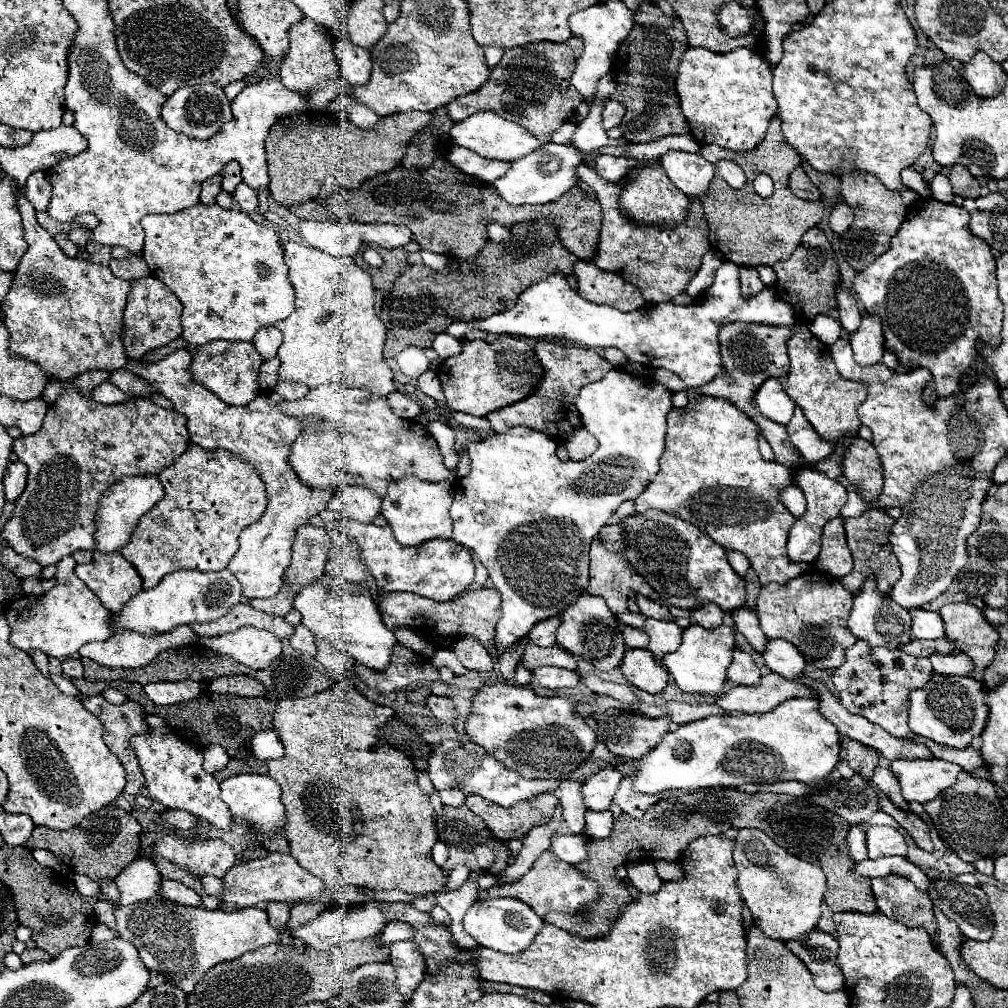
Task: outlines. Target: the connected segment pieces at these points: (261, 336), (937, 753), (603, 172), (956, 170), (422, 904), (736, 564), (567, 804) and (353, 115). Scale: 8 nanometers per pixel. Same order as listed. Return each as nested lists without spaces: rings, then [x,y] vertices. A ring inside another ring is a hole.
[[[264,327],[254,335],[252,343],[260,355],[276,355],[282,343],[282,333],[278,327]]]
[[[912,737],[914,743],[922,743],[926,745],[934,757],[938,759],[944,759],[944,761],[950,761],[950,763],[956,763],[960,765],[964,771],[974,771],[976,767],[982,767],[982,757],[980,757],[980,751],[974,749],[974,747],[966,747],[966,749],[952,749],[952,747],[946,747],[946,745],[938,745],[934,741],[928,741],[928,739],[922,739],[922,737]]]
[[[598,155],[592,163],[594,171],[608,183],[620,183],[626,177],[626,171],[638,163],[636,159],[624,159],[624,157],[610,157],[610,155]]]
[[[954,165],[950,167],[950,175],[948,175],[950,183],[952,183],[952,189],[954,189],[954,195],[960,195],[960,197],[970,197],[970,199],[978,199],[980,197],[980,183],[978,179],[974,179],[970,175],[970,171],[964,167],[964,165]]]
[[[444,885],[444,889],[442,889],[442,891],[436,891],[436,893],[428,893],[428,895],[416,897],[414,901],[410,901],[410,905],[412,905],[412,907],[416,907],[416,909],[420,909],[420,911],[424,911],[424,913],[430,913],[430,911],[434,909],[434,905],[436,905],[436,895],[446,893],[446,891],[450,891],[450,887],[448,887],[448,885]]]
[[[728,551],[728,561],[730,561],[732,569],[734,569],[740,577],[744,577],[744,575],[748,573],[748,569],[750,569],[750,561],[746,559],[746,555],[742,555],[742,553],[738,553],[738,551]]]
[[[566,781],[558,787],[558,799],[560,799],[560,807],[562,807],[562,815],[564,821],[568,823],[572,833],[582,833],[584,831],[584,813],[586,807],[582,803],[582,793],[580,793],[582,783],[578,781]]]
[[[338,95],[336,101],[332,103],[332,107],[340,113],[344,113],[354,125],[358,125],[360,129],[374,129],[378,125],[378,115],[374,111],[370,111],[366,105],[358,105],[354,99],[350,99],[348,95]]]

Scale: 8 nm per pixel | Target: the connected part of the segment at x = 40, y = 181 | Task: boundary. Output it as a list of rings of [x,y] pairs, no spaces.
[[[34,171],[24,187],[26,199],[32,203],[36,211],[46,211],[52,195],[52,183],[44,171]]]

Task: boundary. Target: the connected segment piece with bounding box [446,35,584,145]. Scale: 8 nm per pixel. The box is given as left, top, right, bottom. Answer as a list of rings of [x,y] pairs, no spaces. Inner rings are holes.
[[[572,35],[562,43],[540,41],[504,51],[502,61],[492,69],[488,81],[478,91],[458,97],[446,105],[450,119],[458,123],[468,115],[472,115],[474,111],[490,109],[502,115],[504,119],[510,119],[532,131],[542,145],[550,143],[552,133],[562,123],[566,123],[574,115],[576,107],[584,101],[584,97],[570,85],[570,77],[583,50],[582,39]],[[562,83],[568,83],[566,91],[560,89]]]

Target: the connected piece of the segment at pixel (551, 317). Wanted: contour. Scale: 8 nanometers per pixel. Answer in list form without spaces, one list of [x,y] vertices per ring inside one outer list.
[[[725,260],[716,271],[714,285],[702,293],[702,299],[694,305],[646,303],[644,307],[622,313],[614,307],[594,305],[576,295],[562,275],[552,275],[538,285],[526,289],[512,309],[496,313],[480,321],[454,321],[448,325],[448,333],[456,339],[464,339],[466,333],[482,331],[492,335],[514,335],[532,339],[560,339],[582,347],[616,347],[630,361],[650,365],[656,359],[656,369],[668,369],[676,373],[686,385],[704,385],[720,375],[722,355],[718,331],[728,321],[742,323],[768,323],[772,327],[790,327],[796,323],[790,303],[776,297],[772,287],[766,287],[760,295],[744,299],[740,293],[738,265]]]

